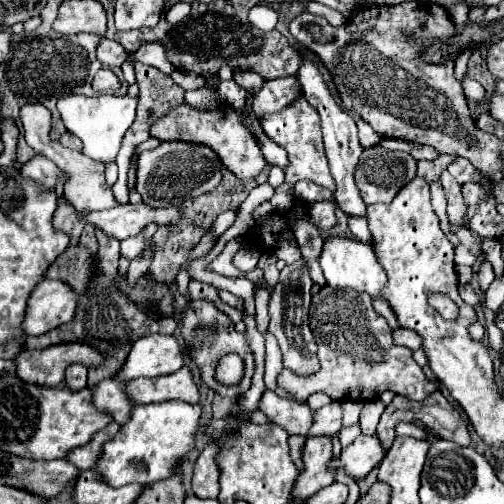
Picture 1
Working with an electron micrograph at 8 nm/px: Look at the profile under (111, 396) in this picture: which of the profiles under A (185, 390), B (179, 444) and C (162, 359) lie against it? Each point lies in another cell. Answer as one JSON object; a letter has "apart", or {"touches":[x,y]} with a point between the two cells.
{"A":{"touches":[127,396]},"B":{"touches":[129,416]},"C":{"touches":[119,380]}}

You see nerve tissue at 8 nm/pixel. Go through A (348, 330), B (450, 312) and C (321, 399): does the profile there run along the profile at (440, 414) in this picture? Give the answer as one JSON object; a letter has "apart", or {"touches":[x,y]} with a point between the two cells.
{"A":{"touches":[416,400]},"B":"apart","C":"apart"}

